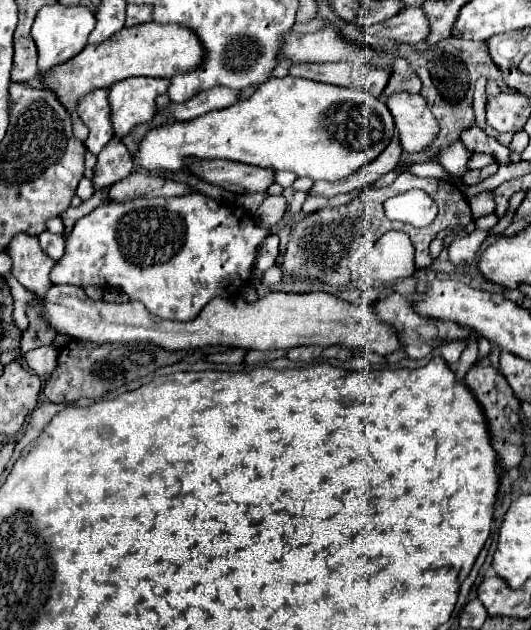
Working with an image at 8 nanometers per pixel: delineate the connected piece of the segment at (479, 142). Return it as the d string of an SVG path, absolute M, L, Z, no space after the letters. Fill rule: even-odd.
M476 123L462 133L462 141L464 141L464 145L466 145L472 153L476 153L476 151L490 153L490 155L496 157L496 161L498 161L500 165L502 165L502 163L510 163L510 151L508 151L508 147L500 145L496 137L488 137Z

